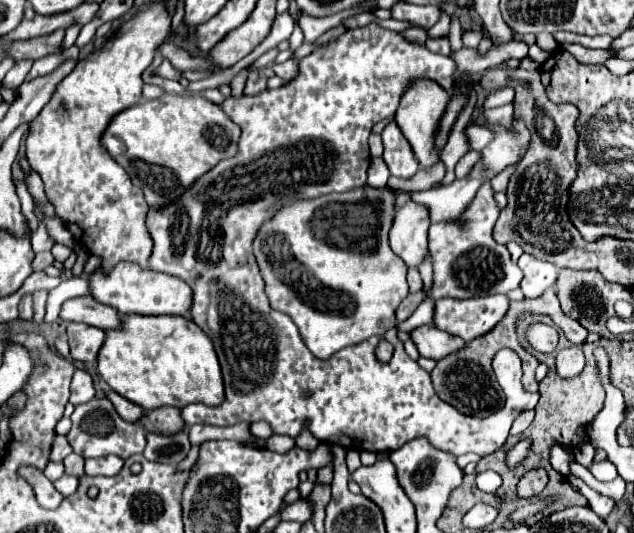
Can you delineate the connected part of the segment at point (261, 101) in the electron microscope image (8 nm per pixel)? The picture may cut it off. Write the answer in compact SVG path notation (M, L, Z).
M369 24L365 28L353 28L353 30L347 30L343 36L337 38L337 42L329 44L327 48L321 48L317 52L313 52L311 56L303 58L301 64L299 64L299 74L285 86L277 88L277 90L269 90L265 88L263 92L255 94L255 96L247 96L247 94L241 94L239 98L227 98L221 108L225 110L225 114L241 126L241 140L239 140L239 154L235 158L227 158L227 160L221 160L211 172L207 172L205 176L201 176L195 186L191 190L187 190L181 200L177 200L175 204L155 212L151 210L149 212L149 218L147 218L147 226L149 226L149 232L153 236L153 242L155 242L155 248L153 248L153 254L151 254L151 260L149 260L149 266L157 272L165 272L165 274L181 274L181 270L185 268L193 268L197 270L197 274L203 278L203 280L209 280L211 284L211 304L209 304L209 310L207 310L207 324L211 328L211 340L215 344L215 350L217 350L217 356L221 358L221 368L223 368L223 378L225 378L225 402L217 408L211 408L211 406L205 406L205 404L189 404L185 408L181 408L181 416L185 422L189 424L213 424L213 426L233 426L233 424L239 424L239 422L257 422L257 420L265 420L267 424L271 424L273 432L275 434L289 434L291 438L295 438L305 426L307 430L321 442L327 442L327 444L339 444L339 446L345 446L349 450L369 450L369 452L393 452L393 450L399 450L405 442L417 438L417 436L427 436L429 442L439 448L439 450L445 450L445 452L451 452L451 454L467 454L467 452L477 452L481 456L485 454L491 454L495 452L497 448L501 448L501 444L505 444L507 436L509 436L509 430L511 430L511 424L513 420L519 416L519 412L527 410L527 408L535 408L537 400L539 400L539 394L533 394L533 392L527 392L521 384L521 360L517 356L515 350L509 350L509 348L501 348L495 354L492 360L492 368L497 378L497 382L505 392L505 406L495 412L493 416L487 416L483 420L469 420L469 416L463 416L459 414L459 410L455 406L449 406L447 402L443 402L433 384L431 384L431 378L429 378L429 372L425 372L415 360L411 360L403 348L403 342L397 338L397 328L391 328L385 338L393 344L393 358L389 362L379 362L377 356L375 356L375 348L379 344L379 338L373 336L361 344L355 344L355 346L349 346L349 348L343 348L339 352L335 352L329 360L319 360L315 358L309 348L305 346L305 342L301 340L301 334L295 326L295 322L287 316L287 314L281 314L279 310L273 310L269 306L269 298L265 294L265 282L261 278L261 272L259 272L259 266L257 266L257 260L253 256L253 238L257 234L257 230L261 228L263 222L267 222L279 208L281 204L293 204L299 196L303 200L311 200L311 198L317 198L321 194L329 194L329 192L347 192L347 190L353 190L357 186L363 186L365 180L367 180L367 168L369 168L369 160L371 160L371 154L369 154L369 146L367 146L367 138L371 134L371 128L395 114L399 102L401 102L401 94L405 94L405 90L419 78L429 78L433 82L437 82L441 88L445 90L453 90L453 74L457 70L457 64L453 62L453 58L449 56L441 56L441 54L431 54L425 46L417 46L417 44L411 44L407 40L403 40L397 32L391 32L391 30L385 30L377 24Z

